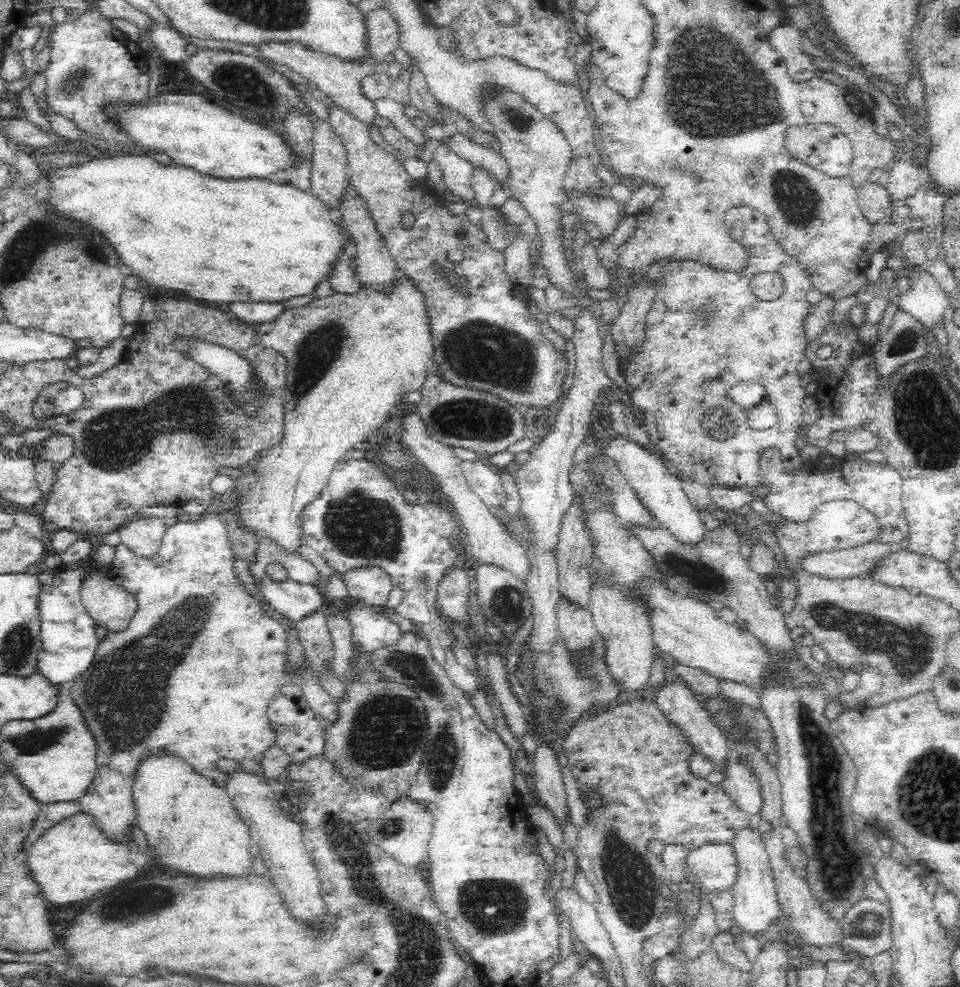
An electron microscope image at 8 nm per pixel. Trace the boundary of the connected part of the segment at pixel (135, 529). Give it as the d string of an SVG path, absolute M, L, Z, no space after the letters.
M137 517L122 525L118 531L124 546L136 556L150 556L160 548L167 528L164 518Z

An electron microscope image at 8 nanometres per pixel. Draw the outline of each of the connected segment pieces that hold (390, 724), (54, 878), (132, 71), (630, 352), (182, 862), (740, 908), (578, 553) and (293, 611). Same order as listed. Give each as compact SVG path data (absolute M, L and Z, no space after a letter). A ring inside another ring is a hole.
M367 658L360 667L363 677L346 688L345 699L338 702L340 707L339 723L326 727L326 748L324 756L332 761L340 772L347 776L355 776L357 782L365 782L369 786L378 787L383 781L396 782L397 791L403 796L423 763L427 736L427 714L419 696L404 684L386 681L378 673L366 667Z
M82 814L64 818L44 831L26 852L24 861L27 878L36 883L40 896L50 904L78 902L136 876L136 866L128 862L128 848L106 840L94 830L92 818Z
M96 4L86 13L81 13L75 21L52 24L46 44L50 46L50 61L43 69L50 108L71 118L80 128L94 135L132 144L122 131L104 121L104 115L100 115L100 104L108 100L146 100L150 86L147 53L113 27Z
M748 248L747 262L754 262L754 264L744 264L742 268L736 271L726 270L720 271L714 269L708 264L702 264L698 260L692 260L686 258L686 260L674 260L670 261L663 267L662 277L657 279L656 296L653 300L652 308L648 311L645 321L644 339L642 345L635 345L634 347L626 347L626 345L616 345L616 353L618 354L618 366L620 367L620 373L628 384L628 395L626 399L631 406L636 410L638 416L638 426L644 430L648 442L652 446L659 448L664 458L667 460L668 465L674 472L675 476L682 482L690 482L694 484L700 484L701 486L712 488L714 485L723 486L724 488L734 488L734 490L744 490L744 492L754 492L758 490L758 487L764 485L764 478L760 471L759 458L760 452L764 448L776 447L783 456L785 474L789 476L796 476L800 474L800 470L803 466L803 458L798 455L798 449L796 449L796 439L803 434L804 423L802 421L802 408L804 400L807 395L810 394L809 390L804 388L801 384L801 377L797 372L797 366L799 361L805 360L805 353L807 350L805 324L808 320L808 316L812 312L813 305L806 301L808 292L813 290L812 284L806 278L804 271L800 269L800 265L794 259L794 264L756 264L756 262L780 262L782 256L780 252L776 250L776 258L772 260L760 260L760 256L752 256L750 254L750 248ZM763 272L776 272L779 273L785 282L787 283L786 296L780 297L775 301L761 301L749 288L749 282L751 278L758 273ZM752 380L753 382L763 384L770 395L770 403L775 409L774 415L776 420L770 428L764 430L756 430L747 423L747 412L742 410L738 404L732 402L732 398L728 398L728 390L736 384L746 383Z
M172 756L150 757L145 760L137 772L133 797L138 826L146 834L150 847L156 848L154 852L160 856L164 867L170 868L170 872L186 876L204 876L210 880L228 878L228 876L244 878L250 874L250 868L252 868L251 835L246 824L240 819L236 808L231 804L226 789L221 789L214 785L212 780L194 773L184 760Z
M750 826L737 829L728 844L732 848L736 864L735 882L731 887L734 901L731 913L737 926L754 936L764 930L768 926L768 920L778 916L780 910L770 852L766 848L765 836Z
M573 501L571 507L564 515L559 543L555 550L557 554L558 578L560 581L561 592L567 594L569 598L575 600L577 604L588 605L590 600L590 574L592 572L592 545L584 527L584 521L578 517L578 507Z
M265 576L259 590L272 608L296 622L320 612L327 599L317 587L298 584L290 579L278 584Z

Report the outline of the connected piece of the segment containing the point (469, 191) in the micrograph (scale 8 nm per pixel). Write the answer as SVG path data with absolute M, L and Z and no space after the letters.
M436 143L433 159L439 163L446 192L456 197L456 202L476 206L476 191L471 185L473 166L462 158L449 143Z

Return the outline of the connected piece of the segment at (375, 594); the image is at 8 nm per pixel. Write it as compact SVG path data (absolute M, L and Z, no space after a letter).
M378 568L350 571L341 578L346 583L349 596L353 600L362 600L367 607L386 606L393 589L390 579Z

